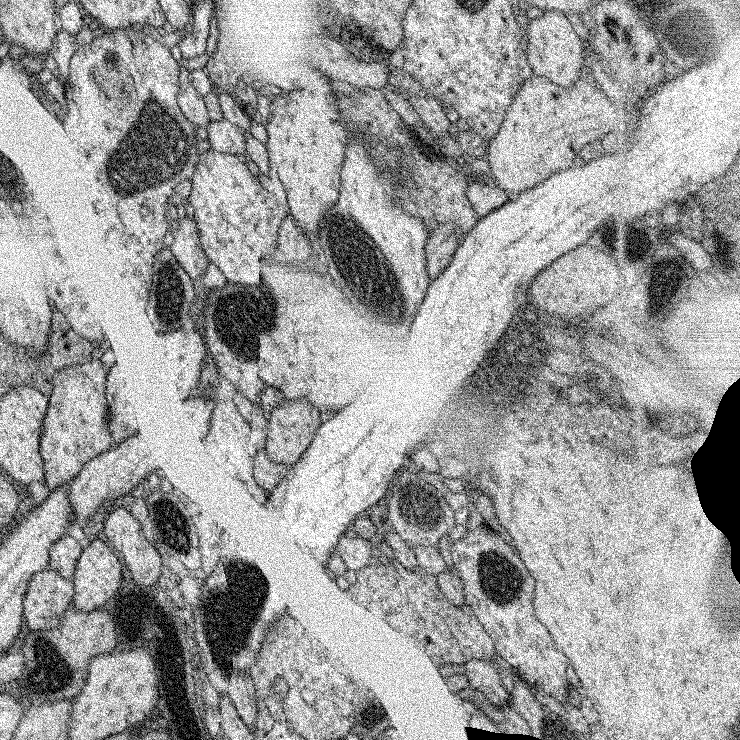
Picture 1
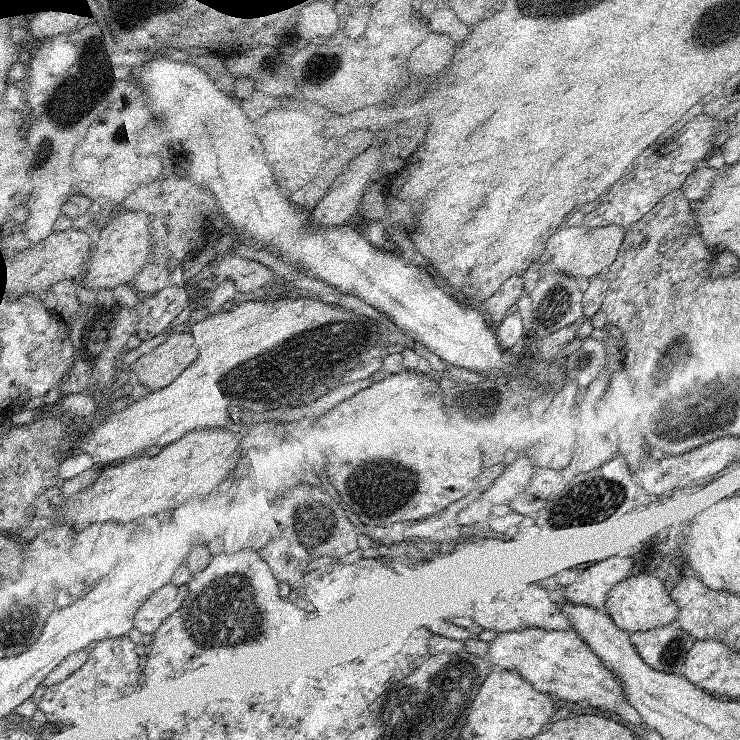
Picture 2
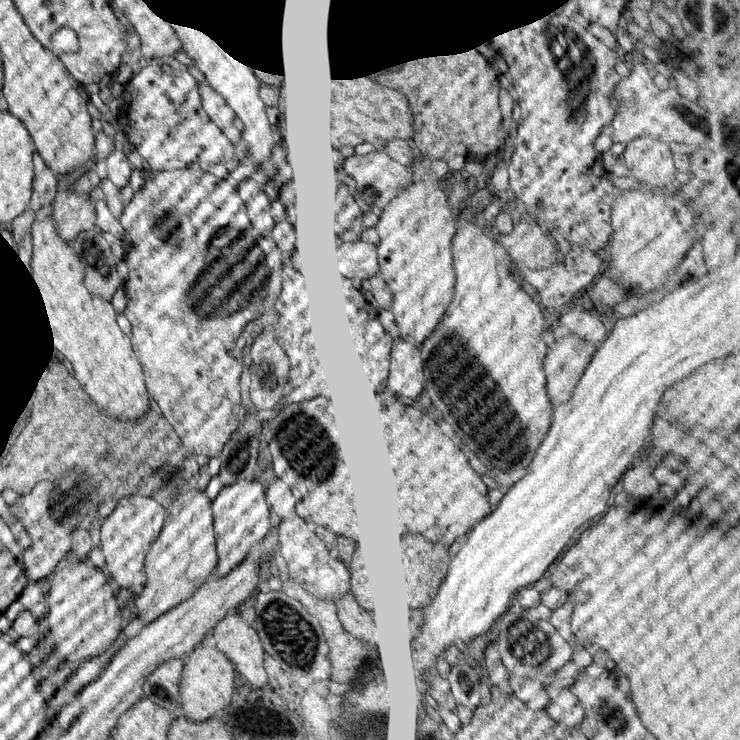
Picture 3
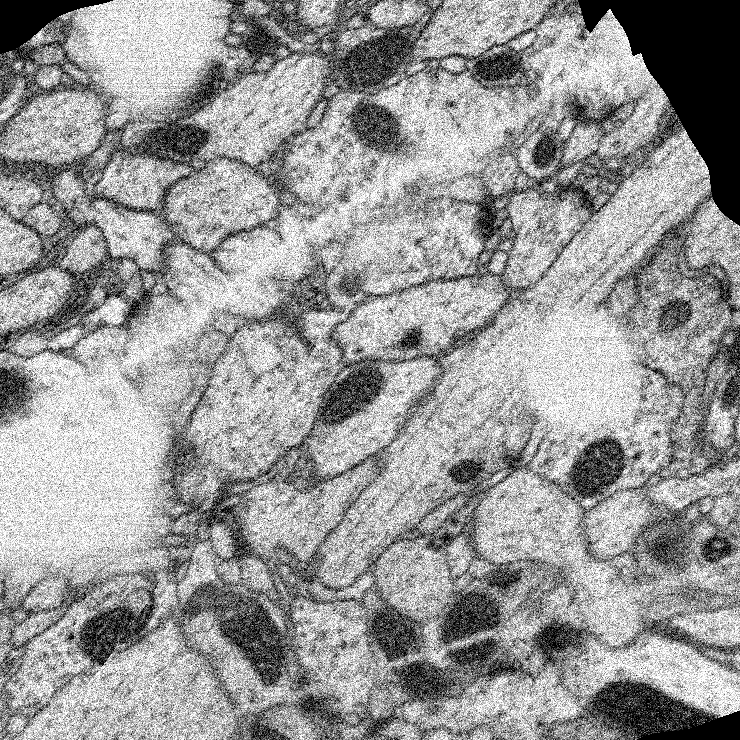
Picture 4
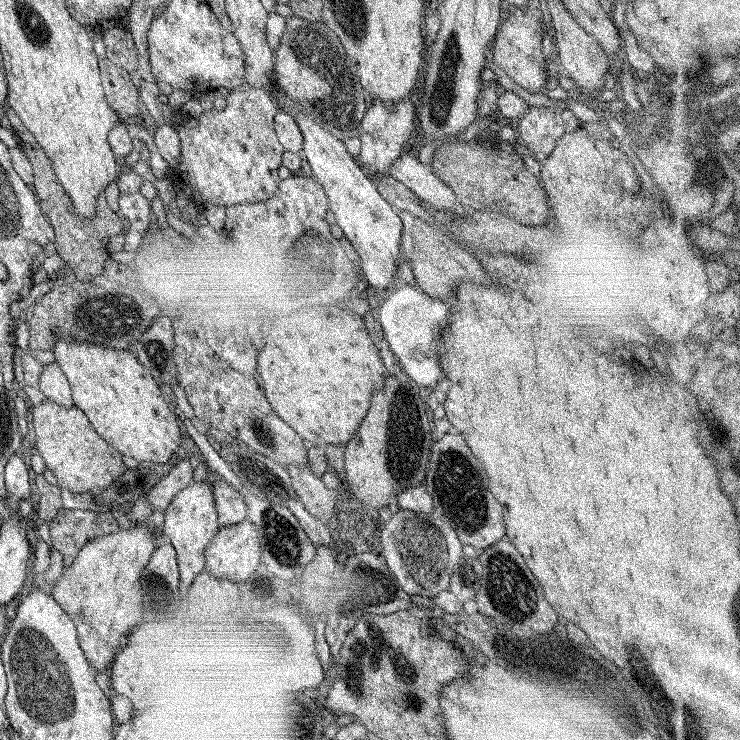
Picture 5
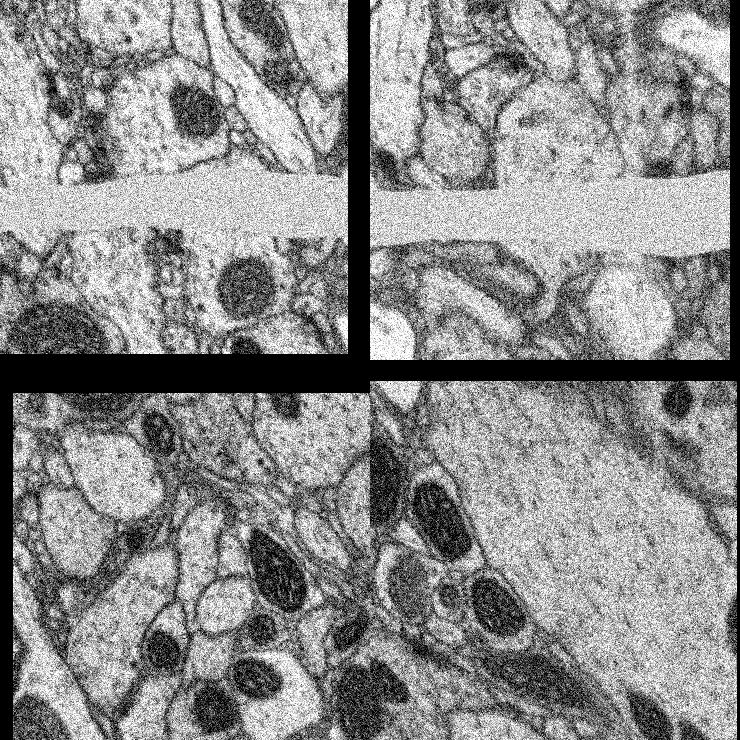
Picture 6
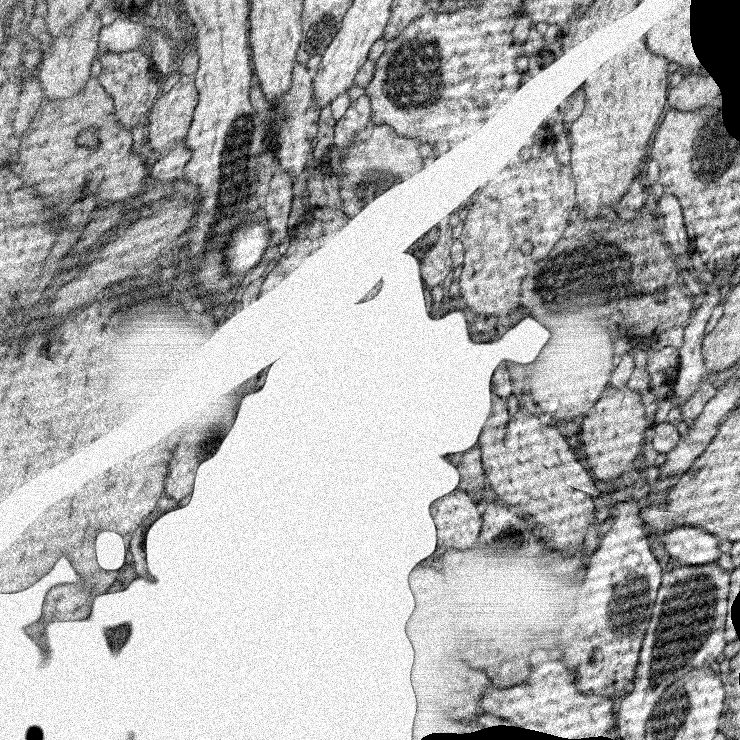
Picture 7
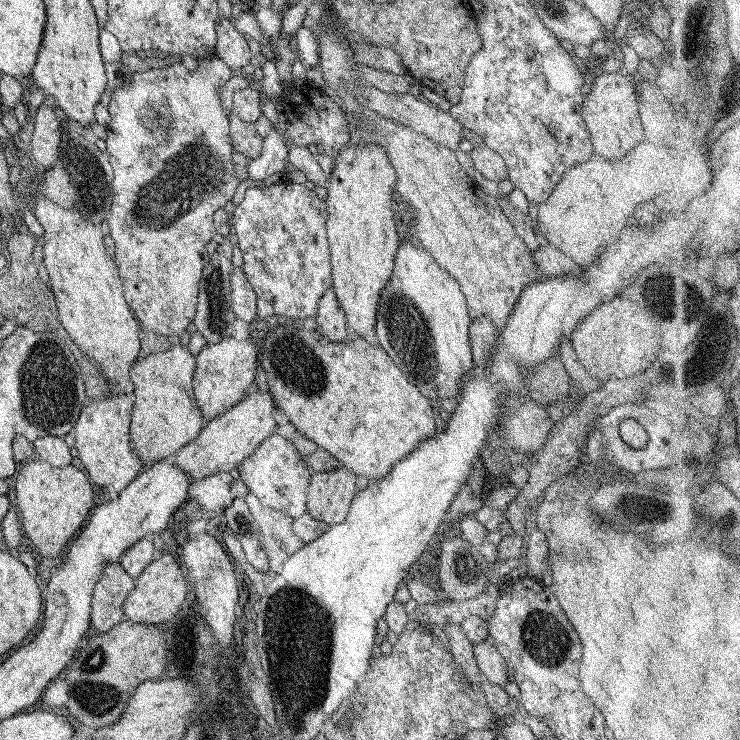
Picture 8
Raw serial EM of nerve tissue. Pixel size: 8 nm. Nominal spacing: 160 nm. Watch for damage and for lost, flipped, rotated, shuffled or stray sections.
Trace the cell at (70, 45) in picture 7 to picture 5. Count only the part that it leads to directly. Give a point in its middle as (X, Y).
(582, 58)

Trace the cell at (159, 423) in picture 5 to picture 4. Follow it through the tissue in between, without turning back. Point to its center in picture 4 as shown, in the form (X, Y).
(139, 182)

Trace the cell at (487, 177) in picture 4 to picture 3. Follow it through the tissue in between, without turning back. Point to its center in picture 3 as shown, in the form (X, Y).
(257, 197)

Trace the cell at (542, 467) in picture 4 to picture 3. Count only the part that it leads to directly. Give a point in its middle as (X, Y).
(564, 77)

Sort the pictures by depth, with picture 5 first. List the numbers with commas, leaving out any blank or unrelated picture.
5, 6, 7, 2, 3, 1, 8, 4

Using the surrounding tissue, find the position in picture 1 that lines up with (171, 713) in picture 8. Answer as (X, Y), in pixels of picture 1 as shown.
(104, 699)

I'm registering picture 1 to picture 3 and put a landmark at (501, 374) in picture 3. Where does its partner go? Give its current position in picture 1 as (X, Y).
(394, 237)

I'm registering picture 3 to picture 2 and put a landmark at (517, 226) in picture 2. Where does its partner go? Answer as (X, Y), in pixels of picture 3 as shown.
(616, 610)

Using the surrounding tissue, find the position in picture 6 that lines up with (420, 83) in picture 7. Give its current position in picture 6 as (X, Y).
(181, 125)

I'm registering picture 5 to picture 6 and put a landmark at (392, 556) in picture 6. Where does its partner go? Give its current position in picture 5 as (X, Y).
(406, 530)

